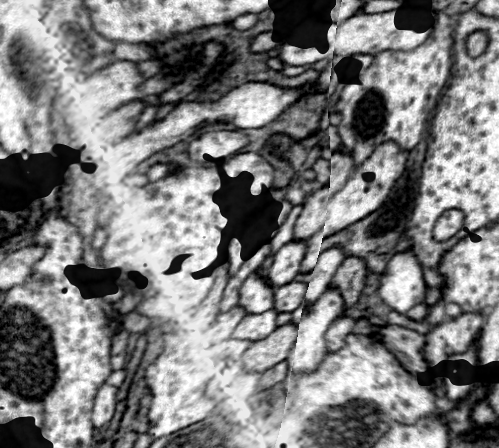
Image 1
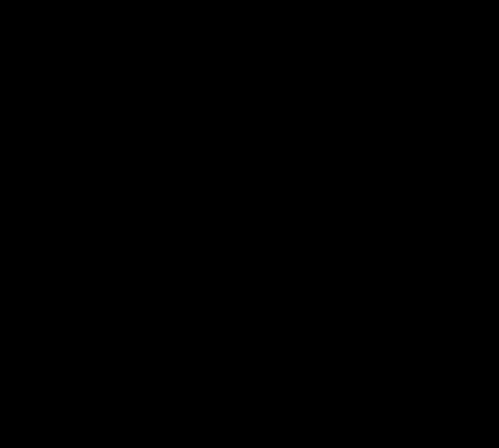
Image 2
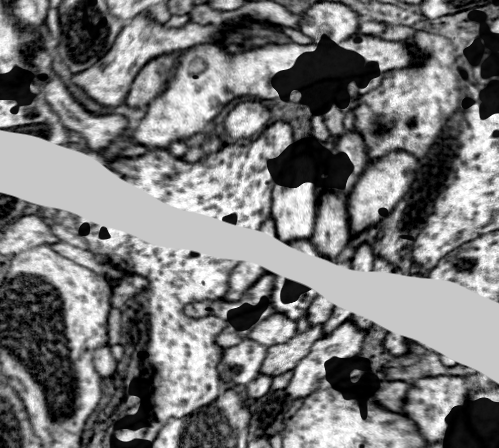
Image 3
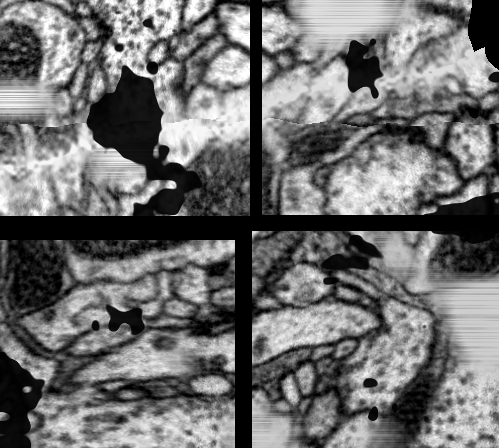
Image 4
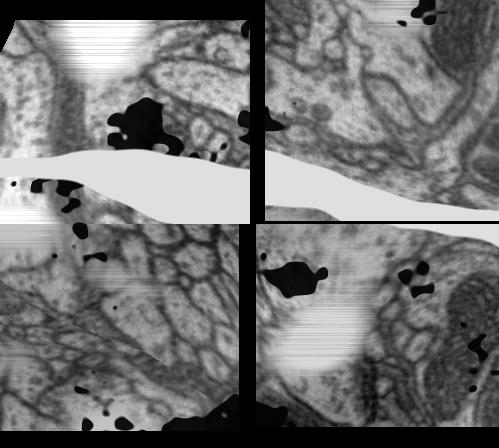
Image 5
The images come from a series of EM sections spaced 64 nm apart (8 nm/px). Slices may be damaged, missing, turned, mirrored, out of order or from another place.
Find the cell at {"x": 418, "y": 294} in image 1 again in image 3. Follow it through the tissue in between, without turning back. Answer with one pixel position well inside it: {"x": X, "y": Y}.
{"x": 396, "y": 343}

